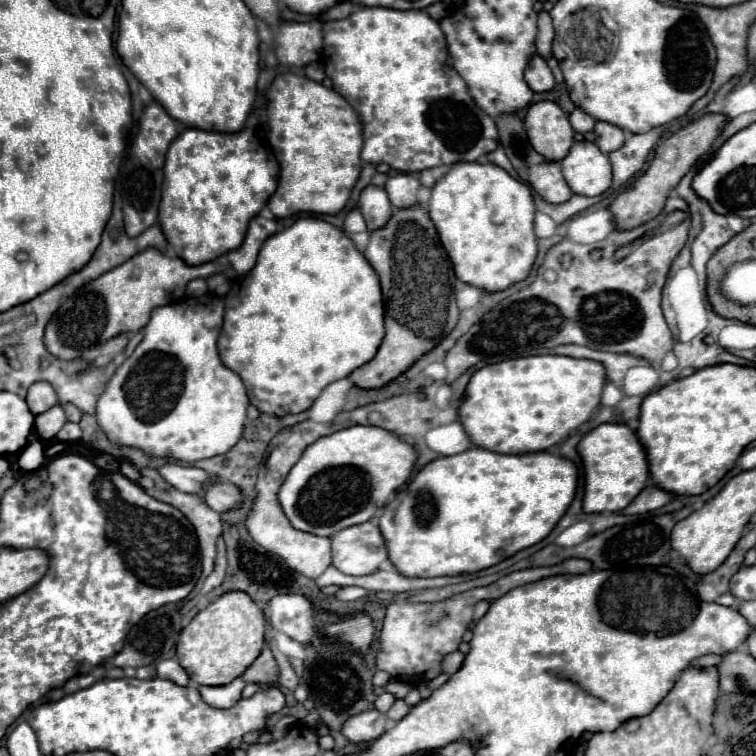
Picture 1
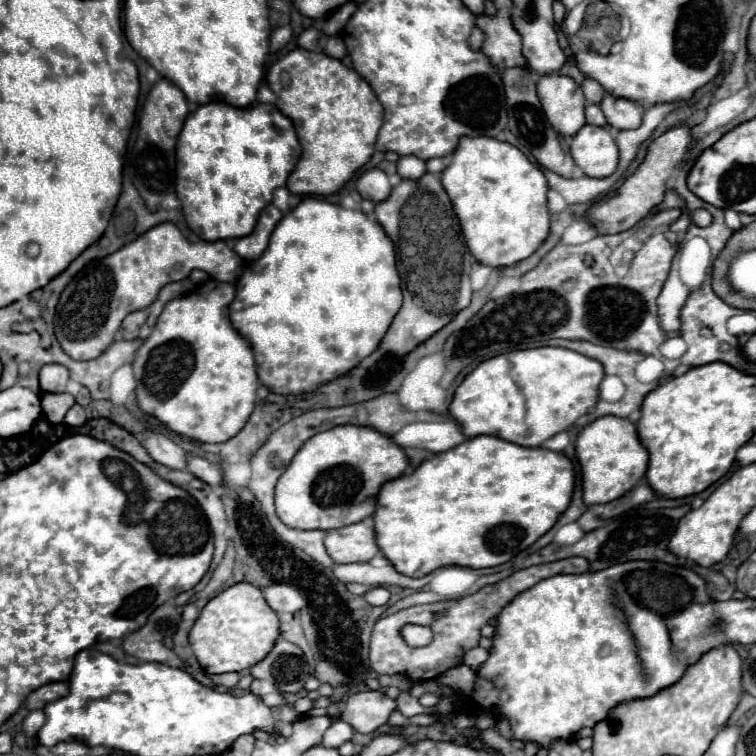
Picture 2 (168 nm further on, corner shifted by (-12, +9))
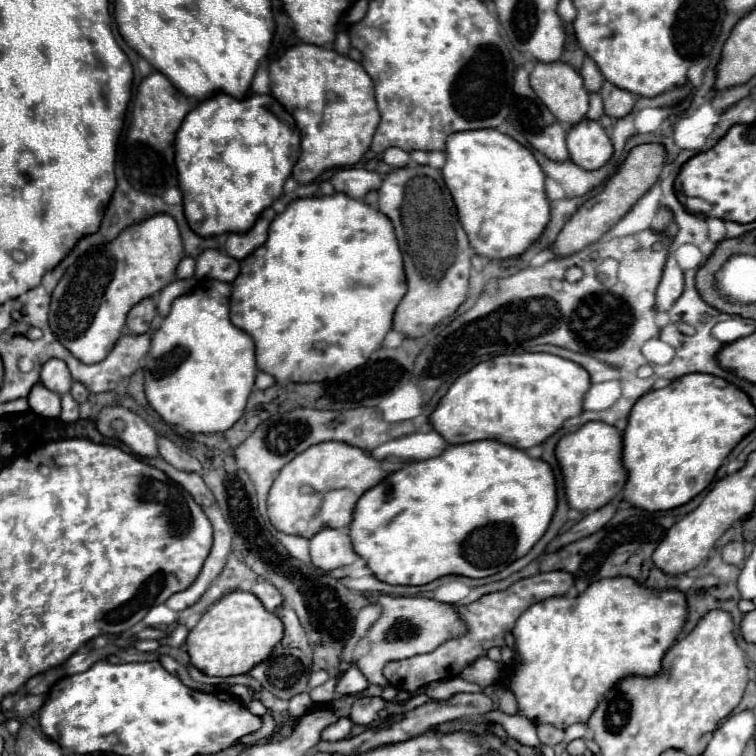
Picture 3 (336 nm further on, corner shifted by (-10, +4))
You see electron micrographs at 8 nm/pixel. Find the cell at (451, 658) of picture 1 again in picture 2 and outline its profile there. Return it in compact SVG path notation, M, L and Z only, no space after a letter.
M476 647L476 649L470 649L466 655L464 655L464 665L468 665L472 671L478 671L478 667L488 659L488 651L482 649L482 647Z

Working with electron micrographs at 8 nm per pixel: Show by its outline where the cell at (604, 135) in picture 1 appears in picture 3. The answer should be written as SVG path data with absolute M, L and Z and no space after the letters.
M604 82L602 90L600 90L600 96L602 96L602 102L604 102L604 112L614 120L626 118L636 104L634 94L626 92L626 90L620 90L610 82Z

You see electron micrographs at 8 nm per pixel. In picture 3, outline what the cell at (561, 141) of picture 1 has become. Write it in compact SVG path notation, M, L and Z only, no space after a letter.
M538 62L530 74L530 84L546 108L566 128L576 126L588 112L588 92L582 76L564 62Z

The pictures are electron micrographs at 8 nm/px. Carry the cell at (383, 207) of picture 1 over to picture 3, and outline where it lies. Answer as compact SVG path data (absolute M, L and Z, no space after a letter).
M344 168L332 176L332 186L354 200L362 200L370 190L378 190L382 178L374 170L366 168Z

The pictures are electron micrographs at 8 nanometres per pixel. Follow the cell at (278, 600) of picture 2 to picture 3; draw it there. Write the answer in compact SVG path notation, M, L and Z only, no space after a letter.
M264 580L258 582L258 584L254 584L250 592L252 592L252 594L264 604L264 608L270 610L270 612L274 612L276 608L280 608L282 602L284 602L280 590L278 590L276 586L272 586L270 582L264 582Z

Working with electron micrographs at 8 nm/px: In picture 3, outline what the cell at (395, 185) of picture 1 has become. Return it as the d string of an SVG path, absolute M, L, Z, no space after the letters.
M388 148L384 154L382 154L382 160L392 166L392 168L398 168L398 166L408 166L410 164L410 156L408 152L400 150L400 148Z

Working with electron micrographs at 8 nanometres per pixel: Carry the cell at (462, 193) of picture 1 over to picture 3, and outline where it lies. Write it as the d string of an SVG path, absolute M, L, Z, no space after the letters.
M468 130L446 140L442 178L450 190L458 218L478 256L506 260L522 256L544 232L550 210L544 192L546 176L534 154L498 130Z

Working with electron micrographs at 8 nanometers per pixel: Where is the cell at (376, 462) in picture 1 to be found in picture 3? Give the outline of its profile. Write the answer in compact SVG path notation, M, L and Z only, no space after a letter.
M320 442L298 454L294 460L290 460L274 480L270 494L268 494L268 516L276 530L284 534L304 536L312 538L322 528L348 528L352 522L352 512L358 502L358 498L370 488L376 486L382 478L386 478L386 472L382 468L382 462L372 458L366 450L358 446L350 446L346 442Z

